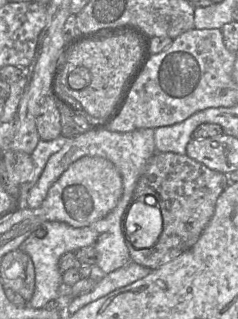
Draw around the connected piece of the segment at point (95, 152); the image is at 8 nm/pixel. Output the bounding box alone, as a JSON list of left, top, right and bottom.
[27,128,156,207]

